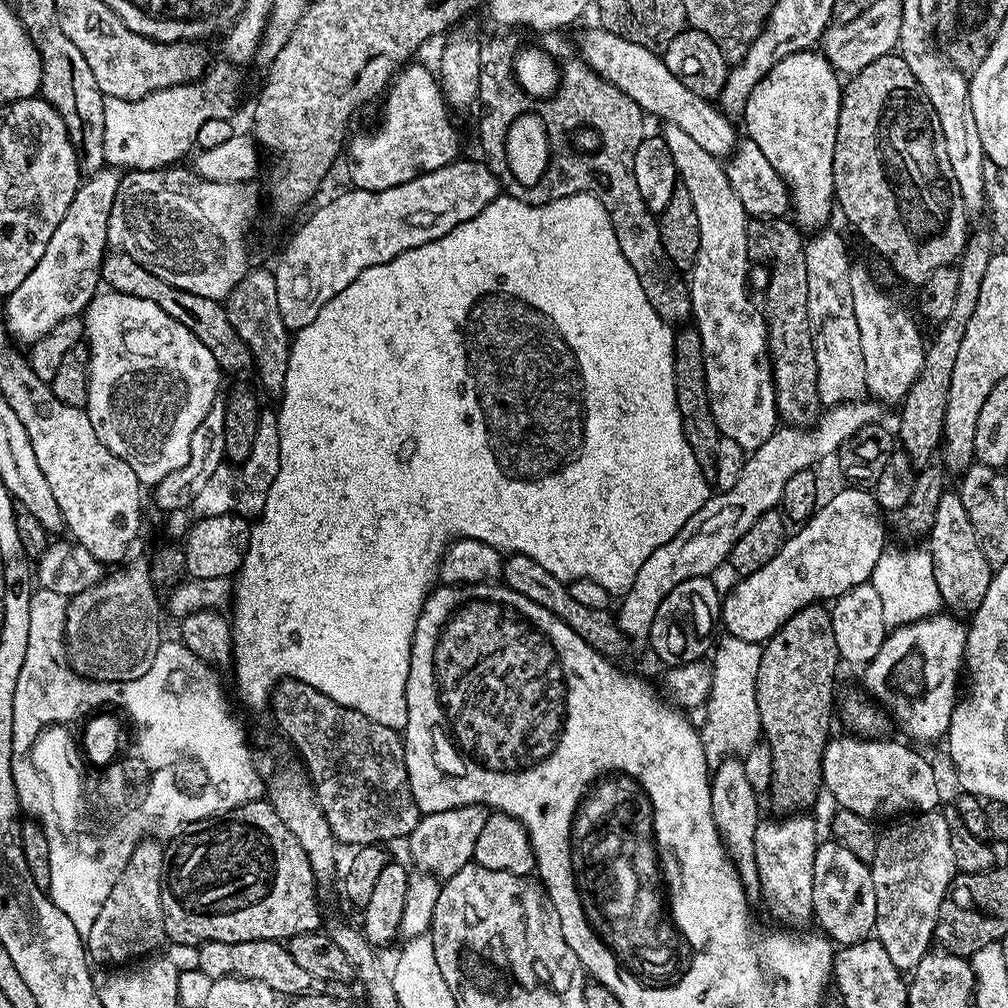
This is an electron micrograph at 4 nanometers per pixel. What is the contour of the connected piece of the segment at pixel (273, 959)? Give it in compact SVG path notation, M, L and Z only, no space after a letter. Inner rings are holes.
M251 940L250 942L226 943L210 942L197 947L198 972L209 981L233 976L249 981L266 984L279 997L295 998L302 995L323 994L326 990L325 981L315 978L306 972L294 958L290 958L287 947L281 941Z

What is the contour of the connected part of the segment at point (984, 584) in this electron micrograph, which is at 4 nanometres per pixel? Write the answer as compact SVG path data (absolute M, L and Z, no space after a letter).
M946 490L940 497L926 547L932 556L934 582L938 582L943 607L956 614L975 612L982 598L986 598L994 569L990 562L986 562L982 546L978 546L978 537L974 534L974 526L970 526L968 511L966 506L962 506L959 491Z

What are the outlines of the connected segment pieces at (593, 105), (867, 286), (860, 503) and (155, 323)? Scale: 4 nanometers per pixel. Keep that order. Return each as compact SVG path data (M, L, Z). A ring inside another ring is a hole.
M575 55L568 56L559 65L560 87L558 89L560 100L551 101L552 109L543 116L540 112L529 112L523 110L513 118L513 122L507 127L505 164L506 170L499 177L506 187L507 195L518 198L527 204L549 204L560 198L560 192L568 192L571 196L579 192L591 190L599 195L604 203L604 209L608 211L610 222L614 226L614 234L618 238L618 246L634 266L634 274L638 274L638 282L642 282L642 291L646 293L646 298L650 301L650 306L654 306L654 314L662 318L669 326L680 326L692 315L692 293L689 285L678 273L678 269L670 262L670 258L664 254L662 238L660 237L659 224L652 228L652 223L657 217L642 202L638 194L638 182L634 182L634 154L638 146L644 141L646 129L644 120L646 113L618 86L606 82L592 68L589 68L583 60ZM564 128L569 134L575 133L581 128L592 129L599 137L599 147L591 154L581 154L576 152L556 152L564 144Z
M859 262L853 263L850 270L850 290L854 294L858 335L862 338L862 358L866 358L866 389L877 401L896 404L903 400L922 370L926 340L920 337L920 328L908 317L907 310L880 292Z
M844 487L848 488L829 498L828 508L817 507L816 513L785 539L780 552L762 570L735 581L732 596L725 595L722 600L722 628L727 635L763 645L798 610L817 602L835 601L856 584L871 581L882 551L882 509L867 487Z
M104 290L92 297L92 301L82 313L82 319L84 321L84 336L88 345L88 406L86 411L90 418L90 426L94 426L94 434L98 434L100 441L118 458L122 458L126 462L126 466L130 466L130 470L134 470L141 485L155 486L168 474L174 473L174 470L179 470L187 464L191 456L190 438L193 437L194 430L206 418L206 414L212 409L213 402L218 398L219 392L216 391L220 388L221 368L217 366L209 350L206 350L206 346L202 346L202 342L198 342L198 338L194 338L194 334L190 334L190 330L186 330L186 326L182 326L182 322L174 322L174 318L170 318L170 314L166 314L166 310L154 306L154 302L150 302L146 298L134 298L133 296L124 296L120 292Z

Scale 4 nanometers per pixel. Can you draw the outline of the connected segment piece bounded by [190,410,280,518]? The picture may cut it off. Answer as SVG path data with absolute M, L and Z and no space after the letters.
M261 411L258 422L258 434L254 434L254 450L250 450L250 458L241 464L223 462L207 479L206 486L195 498L190 507L191 514L196 518L207 516L242 516L245 518L259 517L266 506L266 498L280 465L280 439L278 438L277 413Z

